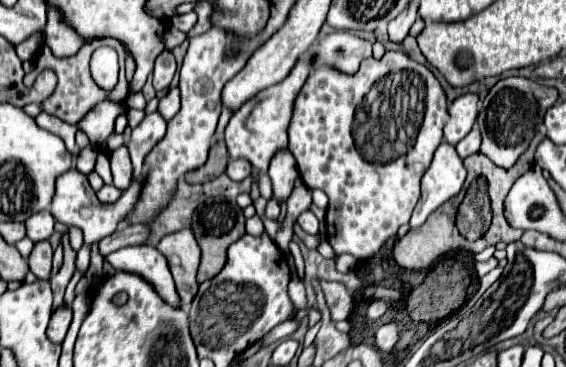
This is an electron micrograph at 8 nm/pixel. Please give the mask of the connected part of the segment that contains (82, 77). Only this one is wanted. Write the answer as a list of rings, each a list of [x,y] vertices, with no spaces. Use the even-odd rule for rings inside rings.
[[[98,38],[94,39],[82,46],[80,52],[76,56],[70,56],[70,58],[54,58],[52,52],[48,48],[42,48],[36,56],[36,62],[34,62],[34,70],[30,74],[24,76],[24,84],[26,86],[32,86],[38,78],[38,74],[42,70],[58,70],[58,86],[56,86],[56,92],[50,94],[50,98],[46,98],[46,102],[40,104],[40,108],[52,116],[58,116],[62,120],[68,120],[68,122],[78,122],[82,120],[82,116],[98,102],[102,100],[112,100],[112,102],[124,102],[126,96],[128,96],[128,82],[124,78],[125,73],[122,71],[122,55],[125,53],[125,48],[120,41],[113,38]],[[100,45],[113,45],[114,49],[118,53],[119,57],[119,75],[120,80],[116,84],[114,90],[102,90],[96,82],[92,82],[92,74],[90,74],[90,56]]]

